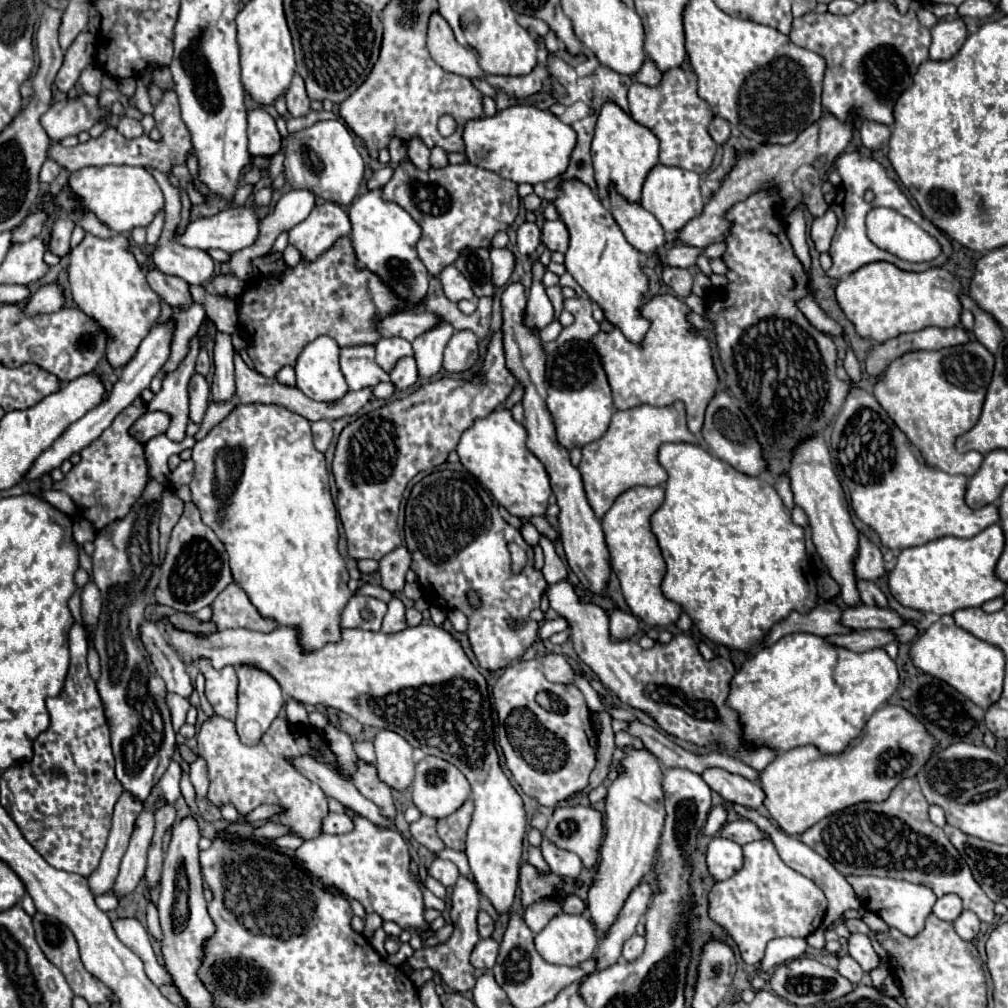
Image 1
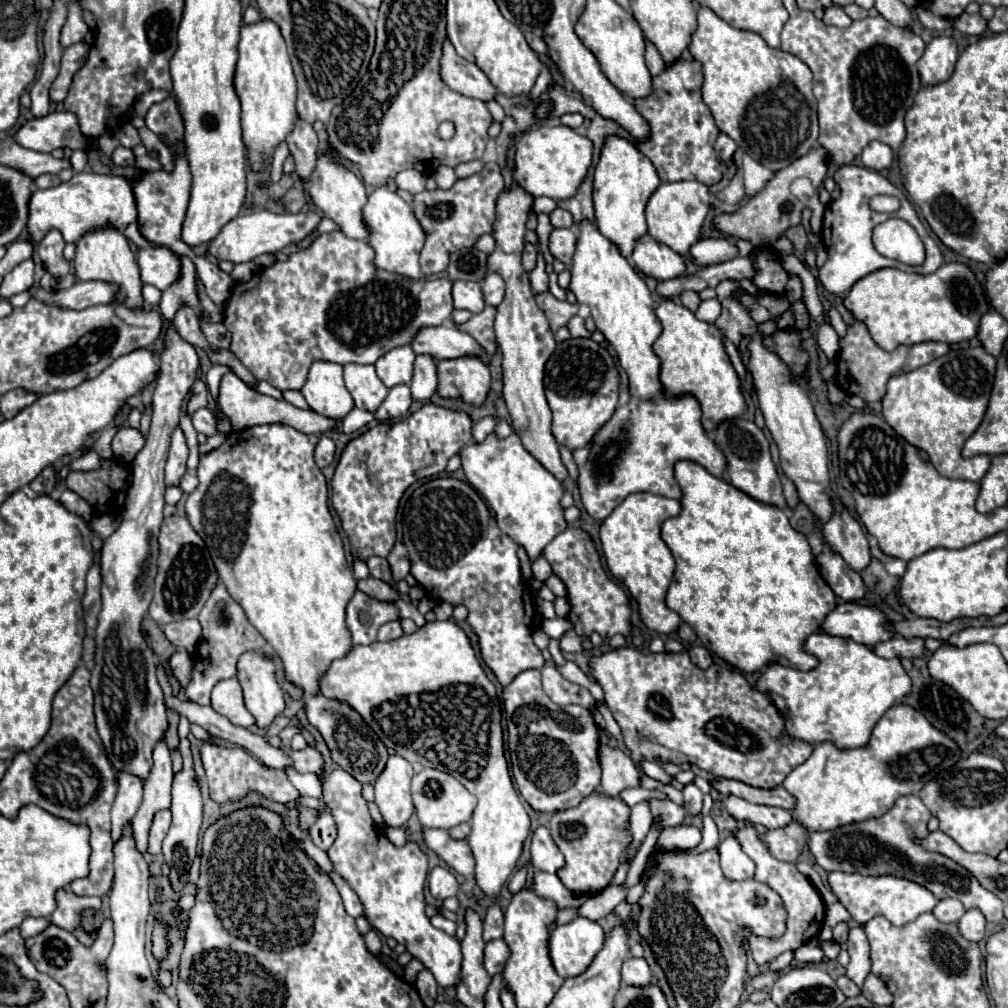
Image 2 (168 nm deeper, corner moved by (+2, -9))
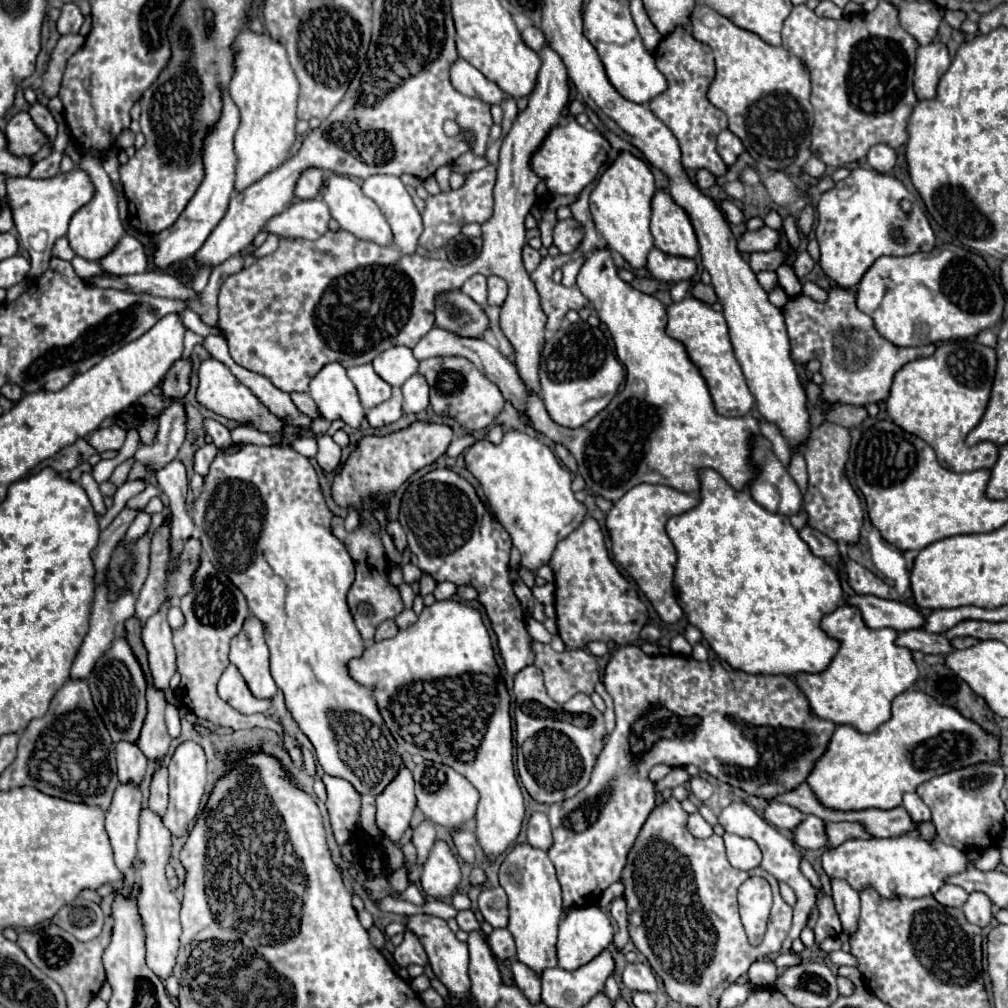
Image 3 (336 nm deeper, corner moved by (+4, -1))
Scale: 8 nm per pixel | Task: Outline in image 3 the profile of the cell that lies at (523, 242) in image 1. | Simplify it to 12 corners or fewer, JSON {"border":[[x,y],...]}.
{"border":[[531,246],[523,248],[527,272],[541,264],[541,254]]}

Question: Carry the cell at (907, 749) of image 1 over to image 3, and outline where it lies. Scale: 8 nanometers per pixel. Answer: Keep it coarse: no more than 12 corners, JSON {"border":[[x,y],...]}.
{"border":[[925,692],[875,732],[839,726],[807,784],[889,810],[935,776],[997,764],[999,736]]}

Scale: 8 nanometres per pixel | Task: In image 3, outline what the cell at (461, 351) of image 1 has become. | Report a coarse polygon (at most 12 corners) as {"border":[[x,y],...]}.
{"border":[[469,360],[419,362],[433,412],[485,430],[503,396]]}

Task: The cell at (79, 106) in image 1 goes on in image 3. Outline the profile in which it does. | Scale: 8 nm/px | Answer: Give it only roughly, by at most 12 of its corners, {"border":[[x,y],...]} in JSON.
{"border":[[27,112],[7,122],[7,150],[33,156],[47,142]]}

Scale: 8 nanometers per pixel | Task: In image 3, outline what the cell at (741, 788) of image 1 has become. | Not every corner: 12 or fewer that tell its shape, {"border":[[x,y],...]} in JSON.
{"border":[[769,802],[765,820],[795,830],[805,814],[789,804]]}

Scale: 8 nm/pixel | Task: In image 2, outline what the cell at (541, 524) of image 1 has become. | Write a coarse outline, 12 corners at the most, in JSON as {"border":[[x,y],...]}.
{"border":[[563,530],[545,546],[565,582],[575,628],[559,640],[631,634],[629,600],[603,572],[587,532]]}

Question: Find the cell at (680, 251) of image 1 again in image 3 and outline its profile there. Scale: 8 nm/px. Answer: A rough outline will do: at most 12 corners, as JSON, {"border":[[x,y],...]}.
{"border":[[769,226],[745,232],[741,252],[771,252],[779,246],[781,230]]}

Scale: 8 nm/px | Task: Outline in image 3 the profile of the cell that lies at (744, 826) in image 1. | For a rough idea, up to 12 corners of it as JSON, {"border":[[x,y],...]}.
{"border":[[817,816],[793,830],[797,846],[817,850],[829,844],[825,822]]}

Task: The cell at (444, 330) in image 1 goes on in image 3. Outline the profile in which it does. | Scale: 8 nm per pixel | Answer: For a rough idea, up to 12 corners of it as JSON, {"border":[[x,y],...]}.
{"border":[[421,374],[403,386],[403,412],[419,414],[429,406],[429,386]]}

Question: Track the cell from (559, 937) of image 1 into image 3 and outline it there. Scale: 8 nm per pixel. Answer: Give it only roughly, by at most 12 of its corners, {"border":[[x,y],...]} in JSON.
{"border":[[599,906],[573,908],[559,924],[559,968],[577,970],[613,940]]}

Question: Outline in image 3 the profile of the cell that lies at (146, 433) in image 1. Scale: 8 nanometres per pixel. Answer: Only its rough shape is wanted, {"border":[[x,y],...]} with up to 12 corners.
{"border":[[117,424],[97,428],[87,442],[101,454],[119,450],[125,430]]}

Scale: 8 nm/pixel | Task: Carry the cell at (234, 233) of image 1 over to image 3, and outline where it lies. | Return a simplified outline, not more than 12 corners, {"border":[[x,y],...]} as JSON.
{"border":[[299,200],[269,220],[281,238],[317,240],[329,230],[329,206]]}

